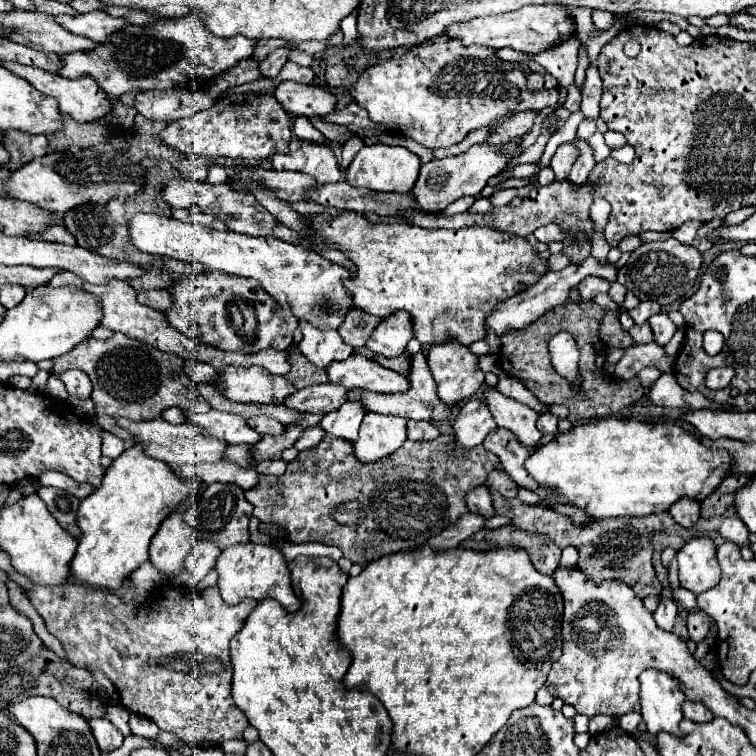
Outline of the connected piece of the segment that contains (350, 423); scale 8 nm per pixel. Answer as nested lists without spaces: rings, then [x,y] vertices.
[[[347,401],[347,405],[341,405],[341,409],[337,409],[335,413],[327,413],[327,417],[321,419],[321,427],[333,437],[355,441],[365,413],[367,409],[361,401]]]

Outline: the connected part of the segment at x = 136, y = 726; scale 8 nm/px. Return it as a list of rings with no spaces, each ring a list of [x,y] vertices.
[[[131,713],[131,717],[129,717],[129,727],[131,727],[131,733],[133,733],[133,735],[139,735],[139,737],[155,739],[157,733],[159,733],[159,727],[157,727],[153,721],[147,721],[147,717],[143,717],[143,715],[139,715],[139,713]]]

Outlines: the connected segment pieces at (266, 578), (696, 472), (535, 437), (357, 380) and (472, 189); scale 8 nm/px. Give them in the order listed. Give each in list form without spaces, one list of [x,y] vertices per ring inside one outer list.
[[[247,543],[247,545],[233,545],[231,549],[225,549],[219,555],[217,561],[217,573],[219,573],[219,591],[221,597],[227,605],[237,605],[243,599],[275,599],[279,601],[287,611],[297,611],[301,609],[301,601],[295,597],[291,589],[291,575],[287,561],[283,553],[271,545],[257,545],[257,543]]]
[[[597,419],[589,423],[579,423],[571,427],[567,433],[559,433],[551,443],[541,445],[533,455],[529,455],[525,469],[537,483],[545,487],[557,487],[571,505],[579,505],[579,509],[587,509],[591,517],[639,517],[651,513],[669,511],[673,503],[683,497],[691,497],[695,501],[707,499],[731,473],[733,461],[725,449],[707,447],[685,431],[677,423],[645,423],[637,419]]]
[[[487,387],[485,395],[497,425],[509,429],[519,439],[519,443],[523,443],[529,449],[529,453],[533,453],[539,447],[539,439],[543,437],[543,433],[535,427],[539,413],[535,413],[523,403],[517,403],[501,395],[495,387]]]
[[[351,355],[347,361],[337,361],[327,367],[331,383],[341,383],[347,389],[363,389],[375,393],[405,393],[409,379],[379,365],[363,355]]]
[[[523,111],[517,113],[515,117],[511,117],[505,123],[499,123],[491,129],[489,137],[483,143],[473,145],[469,151],[465,151],[463,155],[457,157],[447,157],[447,159],[433,159],[429,163],[425,163],[421,167],[419,179],[415,183],[415,189],[411,189],[411,193],[415,193],[415,199],[419,201],[419,205],[423,205],[423,209],[431,209],[431,211],[443,211],[449,203],[457,201],[459,197],[465,195],[477,195],[481,193],[481,189],[487,185],[487,181],[495,175],[499,175],[505,167],[507,167],[507,157],[503,147],[507,143],[517,143],[521,145],[523,135],[527,135],[537,119],[539,111]]]

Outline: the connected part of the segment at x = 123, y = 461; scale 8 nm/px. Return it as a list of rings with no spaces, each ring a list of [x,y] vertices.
[[[135,443],[133,447],[125,449],[113,463],[109,465],[107,473],[103,475],[103,485],[95,489],[89,497],[81,501],[81,507],[77,511],[77,525],[81,527],[83,535],[79,539],[77,553],[71,563],[71,579],[83,581],[91,587],[99,589],[109,589],[117,591],[121,583],[141,565],[147,561],[147,551],[149,551],[149,541],[157,533],[161,521],[169,517],[197,487],[201,485],[201,479],[189,479],[189,477],[177,477],[173,469],[149,455],[145,455],[143,445]]]

